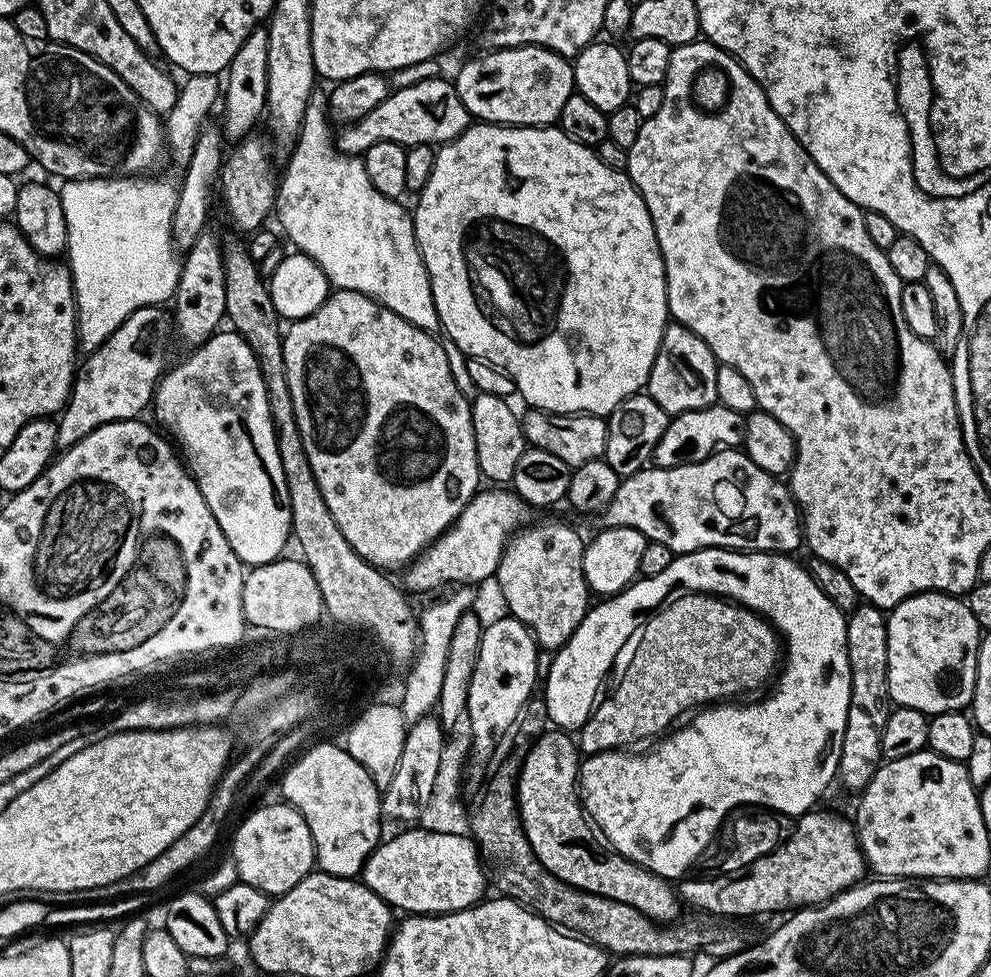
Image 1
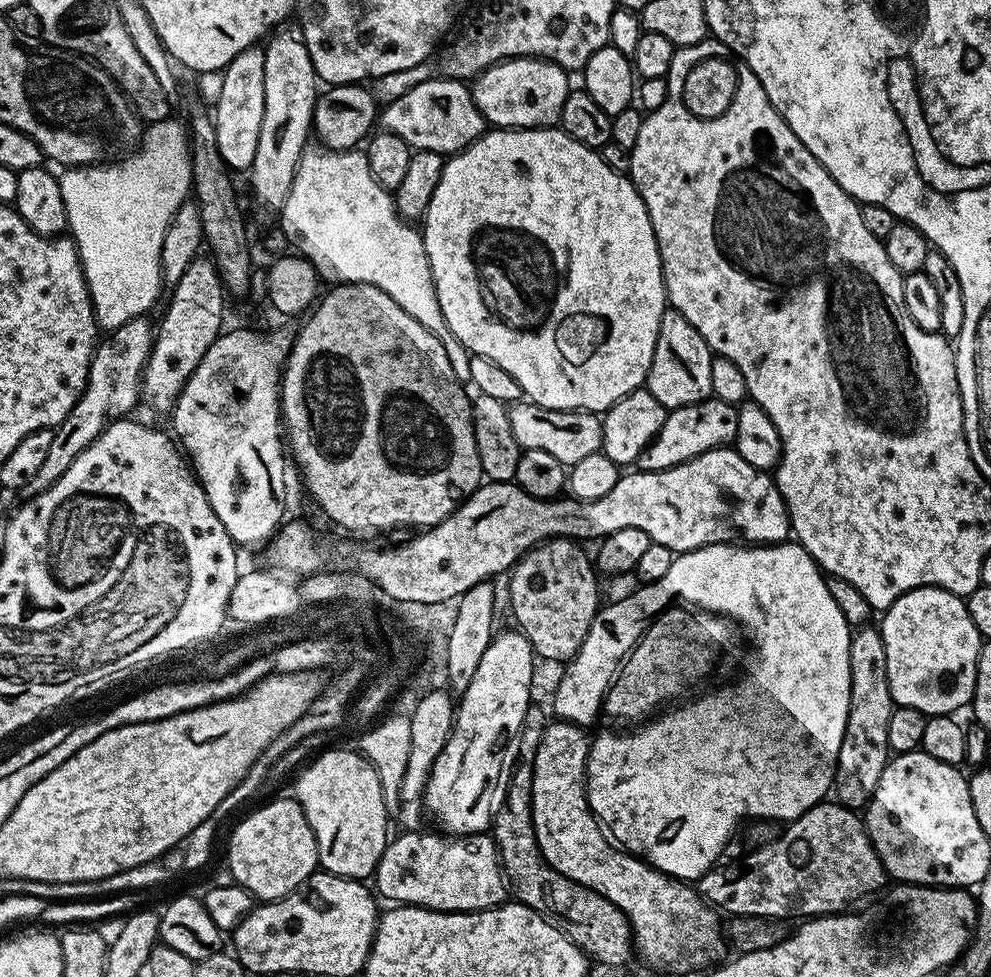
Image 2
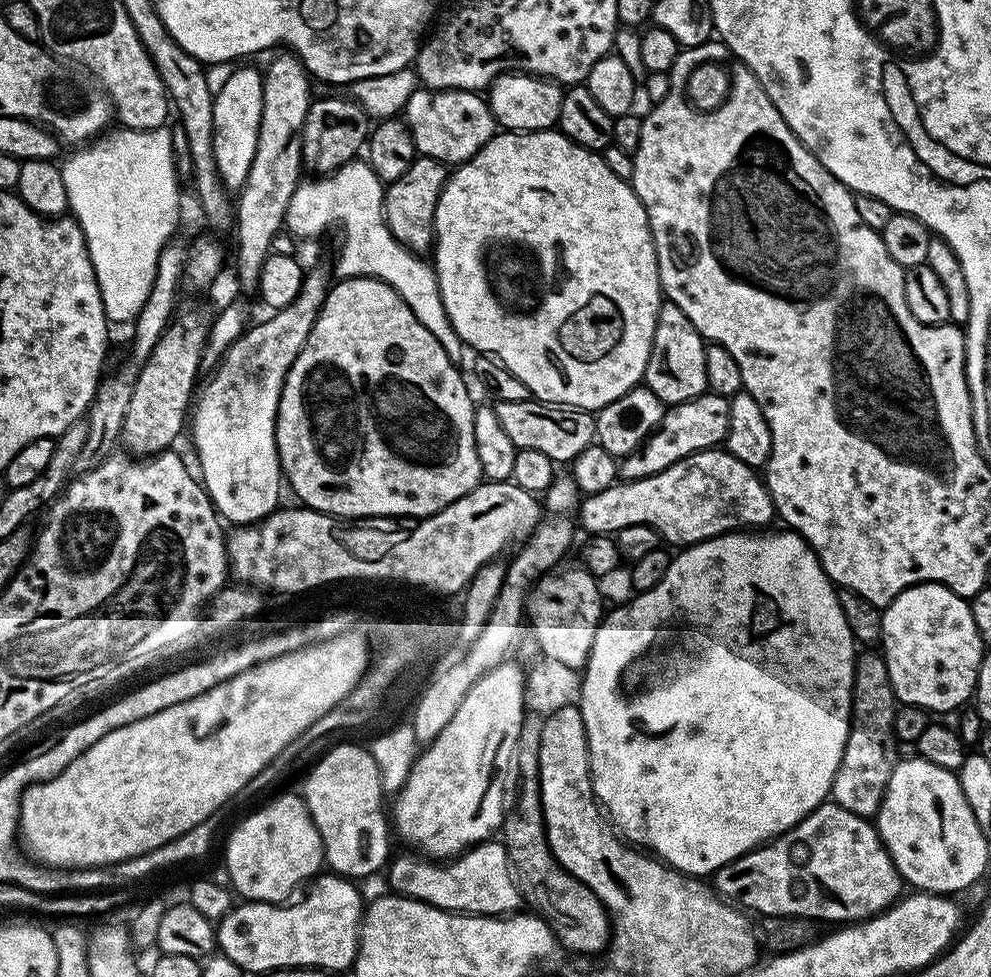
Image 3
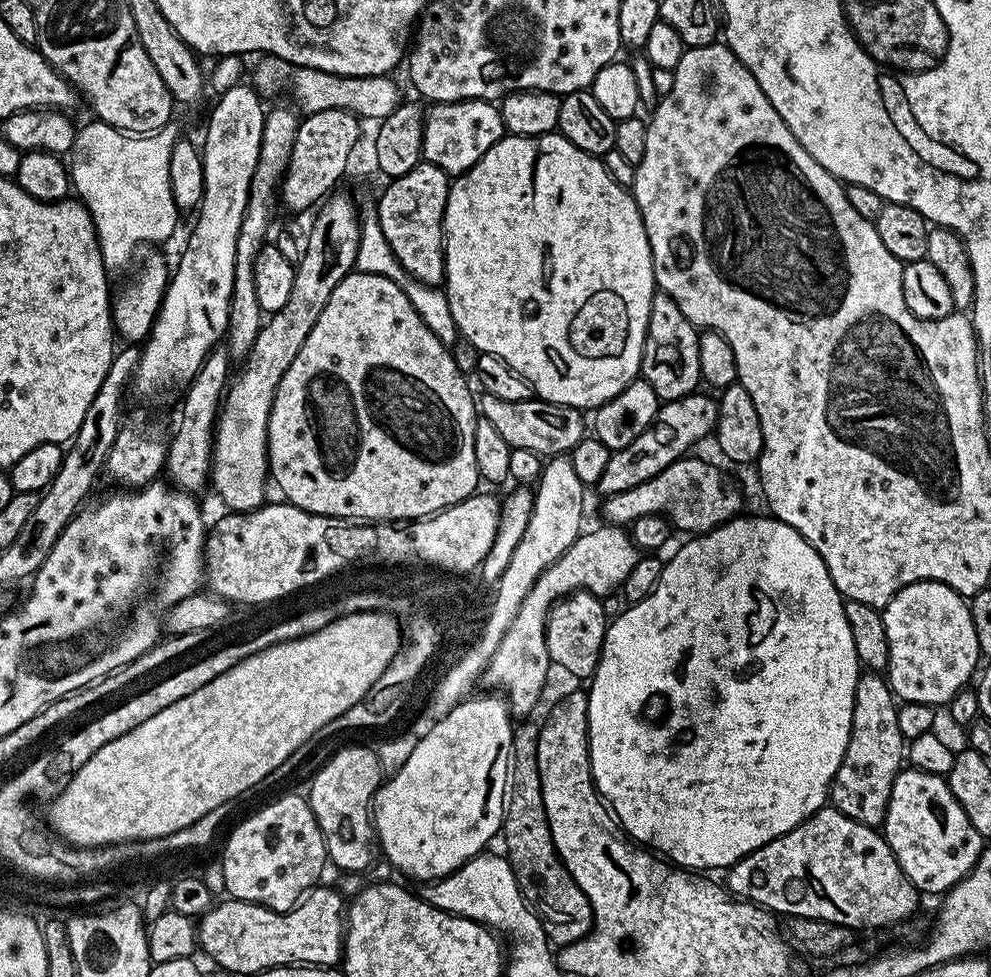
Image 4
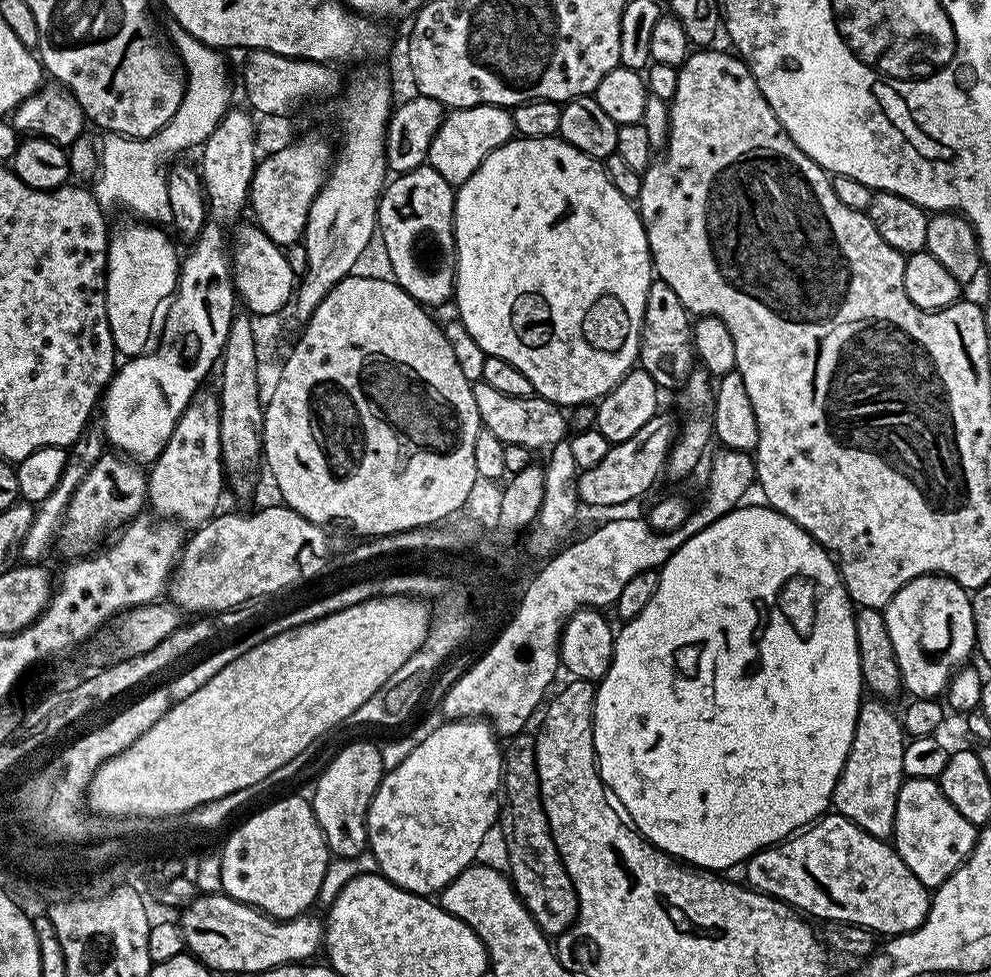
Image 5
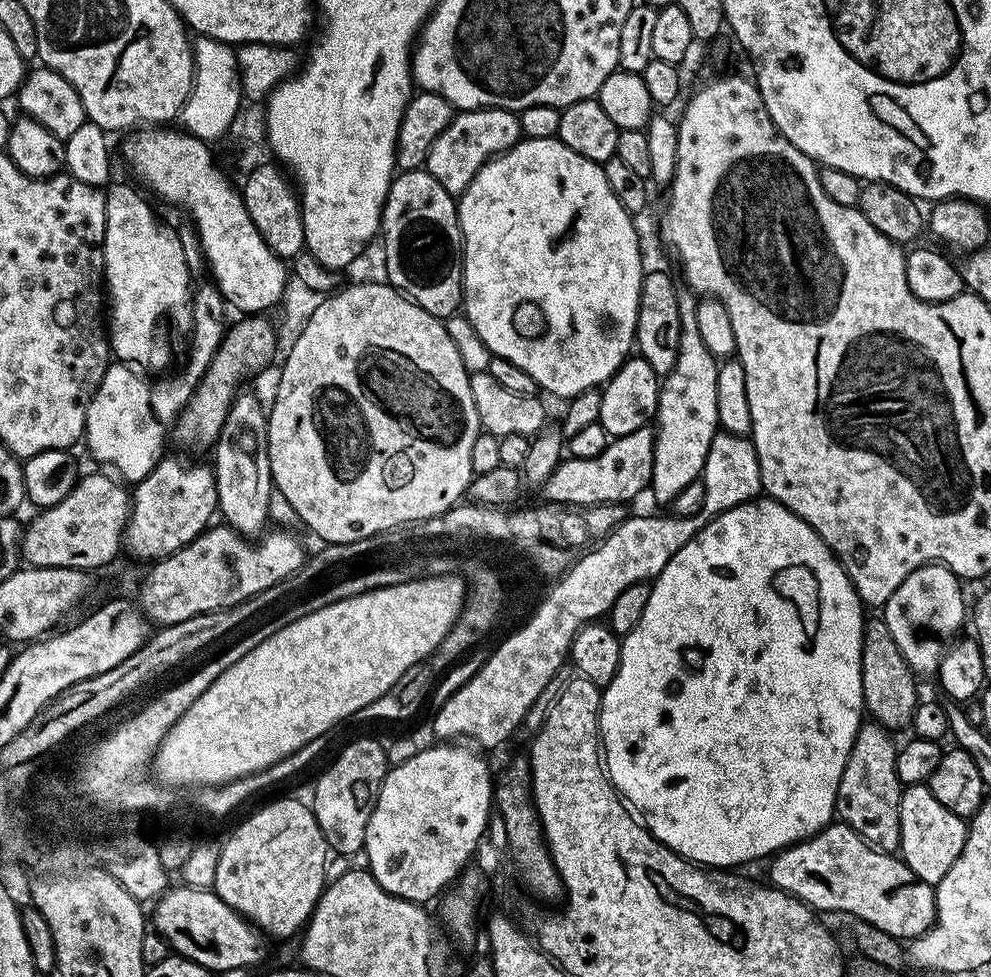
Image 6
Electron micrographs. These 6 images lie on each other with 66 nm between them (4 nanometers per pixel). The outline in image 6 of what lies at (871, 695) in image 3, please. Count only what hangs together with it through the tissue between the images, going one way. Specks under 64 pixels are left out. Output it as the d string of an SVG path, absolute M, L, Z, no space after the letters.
M875 722L861 723L856 732L856 741L850 750L850 758L846 758L846 770L842 770L842 778L838 782L835 815L864 839L871 848L880 852L895 853L900 846L900 794L902 785L896 773L896 753L898 744L892 741L893 733Z

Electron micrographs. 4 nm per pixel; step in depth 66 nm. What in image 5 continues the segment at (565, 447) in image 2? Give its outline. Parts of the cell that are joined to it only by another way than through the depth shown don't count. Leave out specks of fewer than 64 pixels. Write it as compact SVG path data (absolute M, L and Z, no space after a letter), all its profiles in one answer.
M483 382L473 383L474 406L478 406L478 418L483 431L494 434L503 444L522 446L529 450L547 449L549 446L565 439L570 432L570 420L561 405L544 400L541 396L511 396L494 390L494 386Z

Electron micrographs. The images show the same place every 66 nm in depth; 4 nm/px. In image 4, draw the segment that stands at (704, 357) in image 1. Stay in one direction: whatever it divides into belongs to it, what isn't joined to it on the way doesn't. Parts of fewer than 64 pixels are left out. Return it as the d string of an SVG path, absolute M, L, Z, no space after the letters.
M657 291L650 302L650 318L642 350L640 376L651 386L654 394L662 402L677 400L683 396L691 396L701 387L700 367L698 366L698 342L700 332L678 310L678 302L670 298L670 294Z

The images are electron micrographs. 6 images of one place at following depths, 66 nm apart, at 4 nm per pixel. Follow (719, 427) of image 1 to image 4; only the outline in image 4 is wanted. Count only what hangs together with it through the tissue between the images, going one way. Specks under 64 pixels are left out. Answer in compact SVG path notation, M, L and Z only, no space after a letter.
M697 390L691 396L683 396L677 400L661 403L654 422L630 446L613 452L610 462L606 464L606 474L602 474L598 491L601 497L607 498L614 494L622 494L622 490L634 490L634 486L642 486L650 478L662 474L662 470L670 467L675 460L687 457L688 452L699 440L713 435L716 430L716 419L719 407L715 399L703 396L703 391Z

